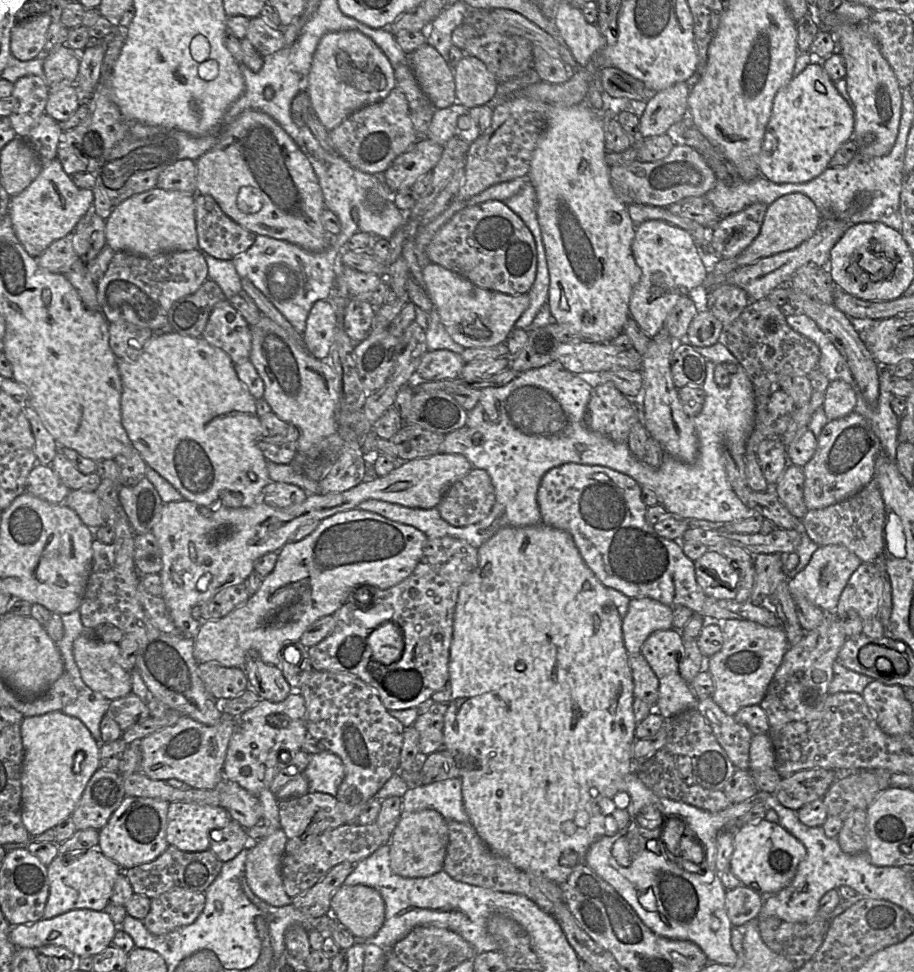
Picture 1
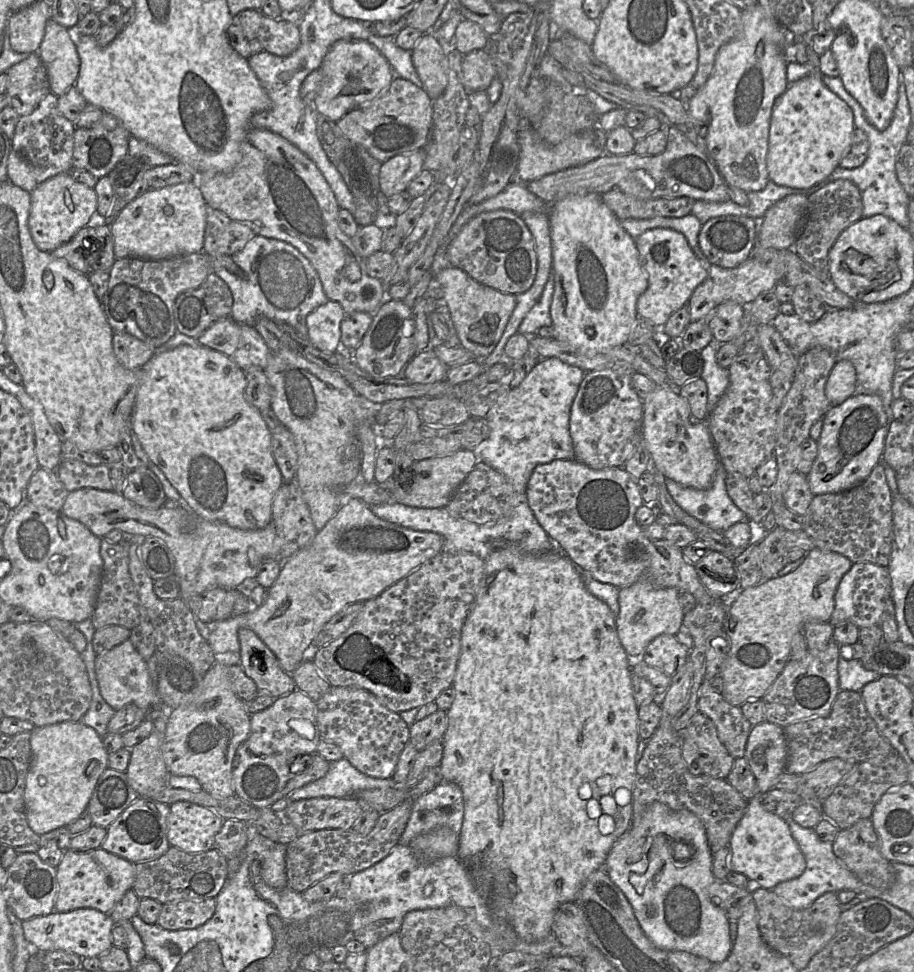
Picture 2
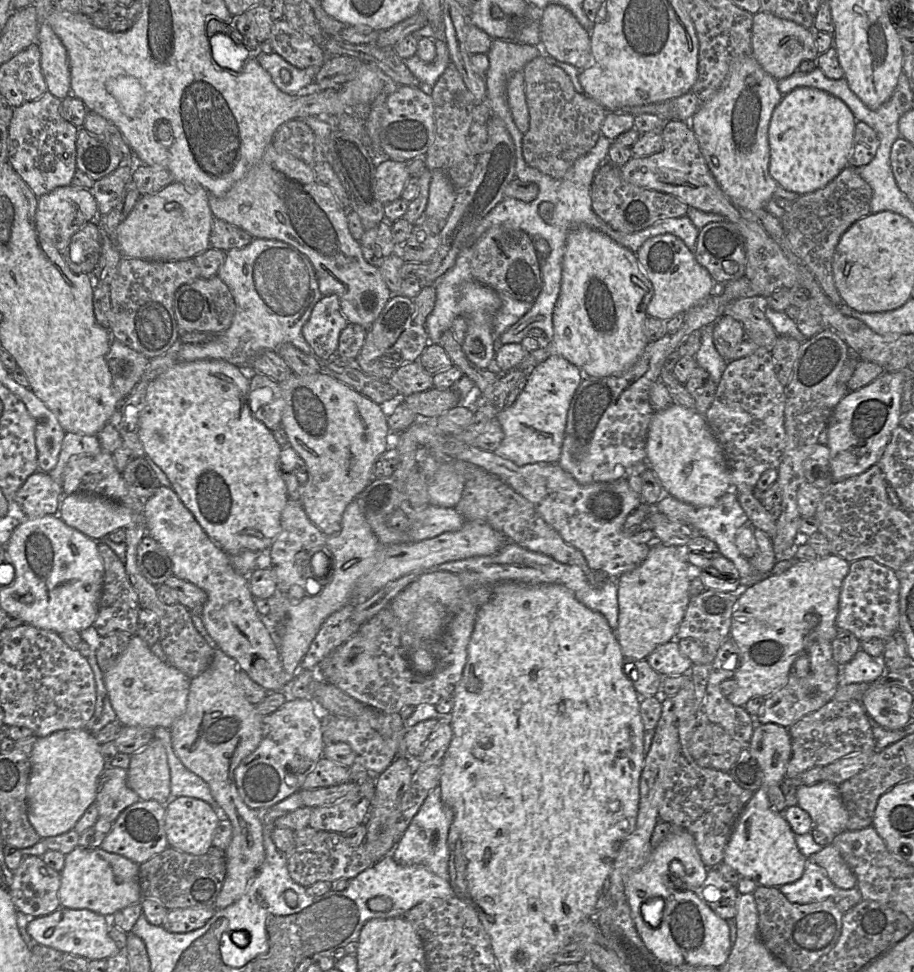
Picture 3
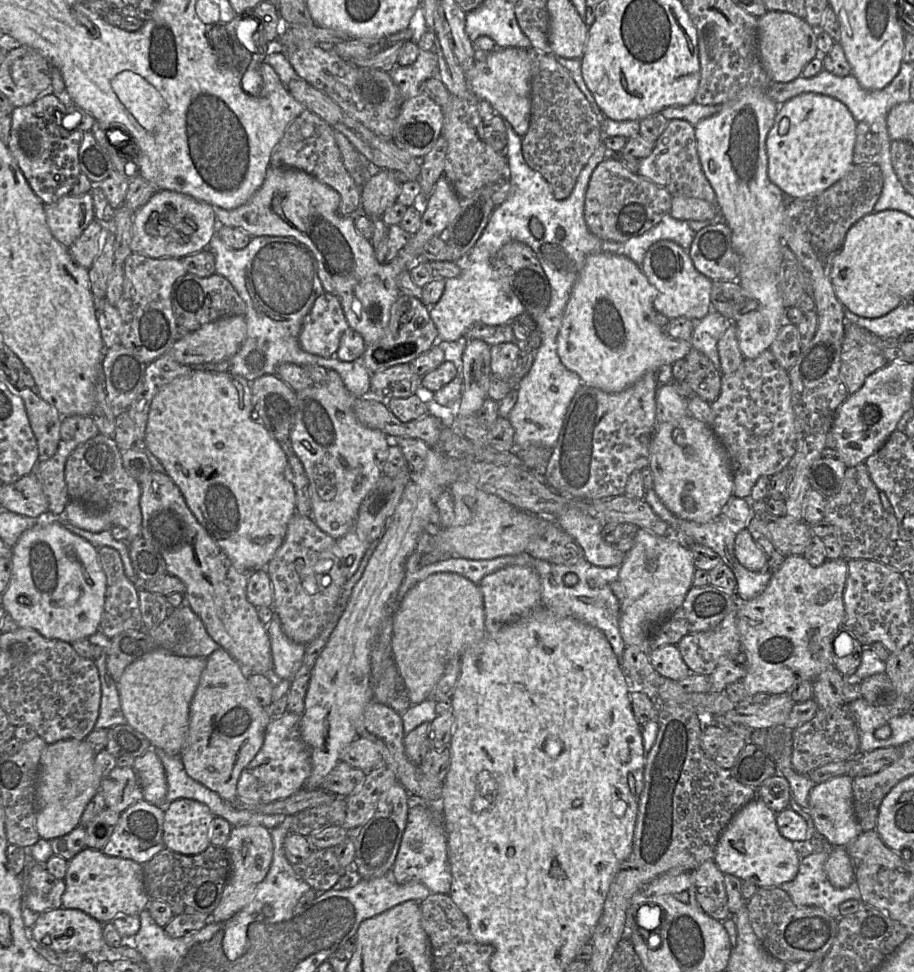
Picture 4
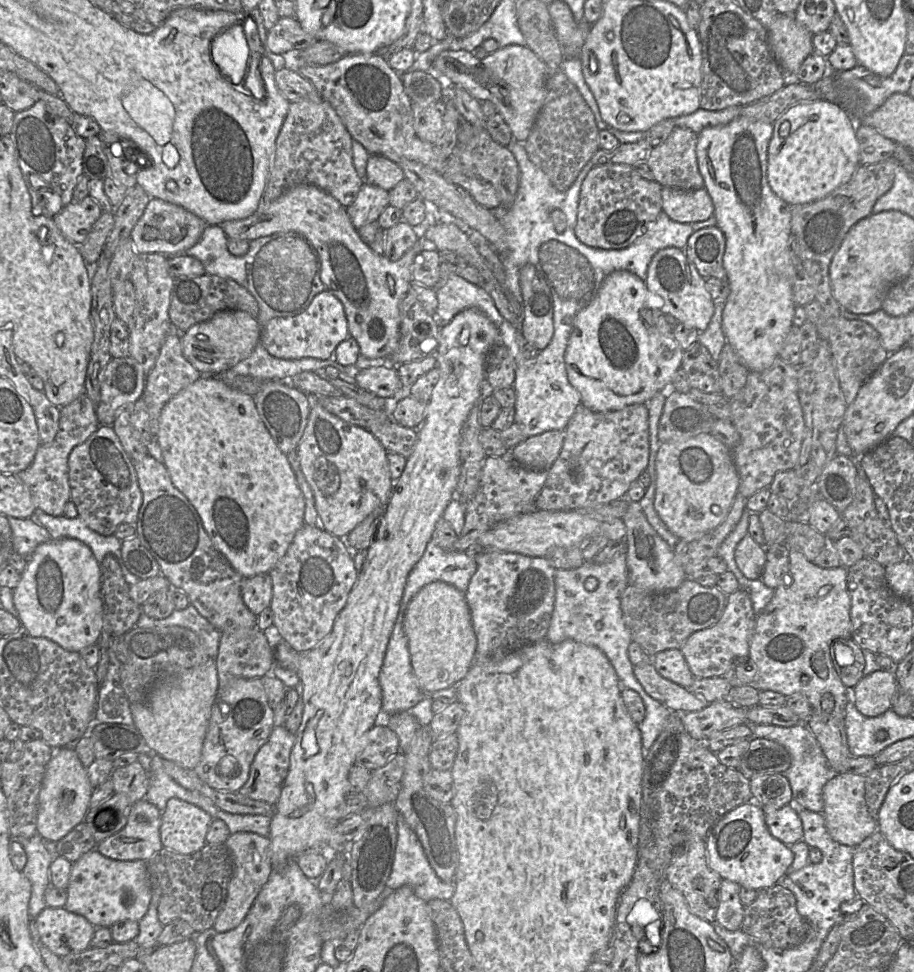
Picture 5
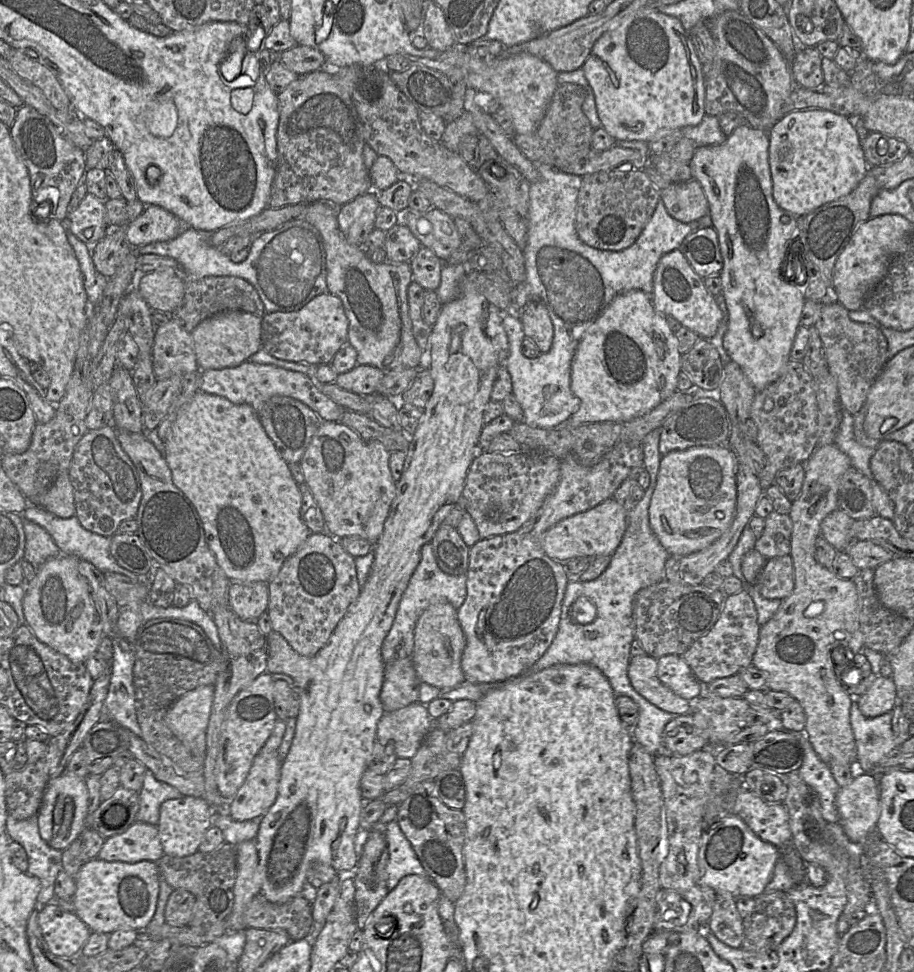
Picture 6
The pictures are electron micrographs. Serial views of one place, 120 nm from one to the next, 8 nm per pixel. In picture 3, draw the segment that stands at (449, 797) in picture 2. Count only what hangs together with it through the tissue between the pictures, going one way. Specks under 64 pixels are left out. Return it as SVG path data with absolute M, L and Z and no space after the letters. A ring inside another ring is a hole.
M435 787L430 791L393 849L392 857L400 865L423 865L439 877L449 880L447 841L454 815L453 811L443 803L440 792L440 787Z

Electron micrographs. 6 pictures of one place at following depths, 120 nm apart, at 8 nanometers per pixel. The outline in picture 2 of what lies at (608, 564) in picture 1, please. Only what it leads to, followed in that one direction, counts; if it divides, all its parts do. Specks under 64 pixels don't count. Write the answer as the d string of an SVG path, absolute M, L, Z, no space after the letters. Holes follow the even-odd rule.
M554 460L534 468L527 483L526 497L540 526L583 574L618 588L630 586L644 578L656 588L673 587L680 592L689 592L698 604L722 600L713 596L702 584L696 567L685 559L681 548L666 539L649 538L644 528L638 525L635 513L644 502L637 481L624 467L594 470L577 460Z

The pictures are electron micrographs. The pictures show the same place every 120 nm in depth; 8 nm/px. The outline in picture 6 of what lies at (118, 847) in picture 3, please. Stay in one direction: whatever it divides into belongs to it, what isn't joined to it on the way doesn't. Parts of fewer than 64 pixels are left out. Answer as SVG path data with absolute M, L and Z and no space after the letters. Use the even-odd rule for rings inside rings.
M135 821L124 833L107 838L99 856L107 861L157 862L164 855L157 825Z

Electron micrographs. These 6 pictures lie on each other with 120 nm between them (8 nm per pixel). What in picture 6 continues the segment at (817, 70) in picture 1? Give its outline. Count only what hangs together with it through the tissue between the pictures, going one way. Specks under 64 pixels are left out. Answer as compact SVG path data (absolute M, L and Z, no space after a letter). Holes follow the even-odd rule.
M820 108L794 110L778 120L769 130L768 159L774 201L796 218L848 195L868 170L851 120Z

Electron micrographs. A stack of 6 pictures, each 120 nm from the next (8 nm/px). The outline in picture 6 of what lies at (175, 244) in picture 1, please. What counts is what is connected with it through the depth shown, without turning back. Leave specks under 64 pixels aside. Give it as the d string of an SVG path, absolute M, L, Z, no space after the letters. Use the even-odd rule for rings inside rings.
M146 205L142 214L127 225L126 237L130 246L135 249L154 242L170 241L186 227L167 210L156 205Z

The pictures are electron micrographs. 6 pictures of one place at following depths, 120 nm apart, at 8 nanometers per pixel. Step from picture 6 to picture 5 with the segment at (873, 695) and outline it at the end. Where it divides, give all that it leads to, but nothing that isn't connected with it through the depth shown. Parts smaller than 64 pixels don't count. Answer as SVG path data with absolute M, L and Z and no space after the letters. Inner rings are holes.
M893 669L874 671L862 677L853 687L855 706L864 716L879 716L891 709L897 689Z

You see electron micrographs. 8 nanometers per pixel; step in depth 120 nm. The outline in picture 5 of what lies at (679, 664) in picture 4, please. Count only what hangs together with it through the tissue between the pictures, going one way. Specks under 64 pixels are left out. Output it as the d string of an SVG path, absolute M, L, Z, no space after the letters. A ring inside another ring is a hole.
M667 649L651 658L656 671L664 678L688 688L695 677L680 649Z

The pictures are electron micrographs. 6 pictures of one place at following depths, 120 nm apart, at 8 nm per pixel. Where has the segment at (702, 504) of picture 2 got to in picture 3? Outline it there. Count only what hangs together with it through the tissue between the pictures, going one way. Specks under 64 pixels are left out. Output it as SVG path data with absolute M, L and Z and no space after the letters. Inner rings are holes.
M729 490L722 495L716 504L708 507L696 507L677 500L676 498L663 494L661 499L656 503L655 508L672 521L679 521L688 525L697 535L706 537L715 542L721 554L731 560L740 574L740 584L750 587L759 582L768 575L759 575L749 563L749 559L743 557L736 547L736 533L743 525L749 523L744 510L742 509L737 493Z

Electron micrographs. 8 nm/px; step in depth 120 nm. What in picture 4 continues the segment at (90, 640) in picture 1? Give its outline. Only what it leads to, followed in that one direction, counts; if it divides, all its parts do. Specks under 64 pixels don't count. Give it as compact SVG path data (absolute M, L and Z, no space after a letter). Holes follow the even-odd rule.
M158 648L128 665L116 683L127 724L142 733L152 748L180 756L185 745L190 704L198 687L207 658L178 656Z

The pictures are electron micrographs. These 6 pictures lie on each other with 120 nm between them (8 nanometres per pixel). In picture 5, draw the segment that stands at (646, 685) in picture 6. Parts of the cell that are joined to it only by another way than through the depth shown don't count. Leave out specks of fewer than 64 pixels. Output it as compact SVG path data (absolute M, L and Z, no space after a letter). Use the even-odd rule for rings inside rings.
M651 660L634 666L633 673L645 692L661 702L672 713L699 711L708 705L704 699L688 688L662 677Z

